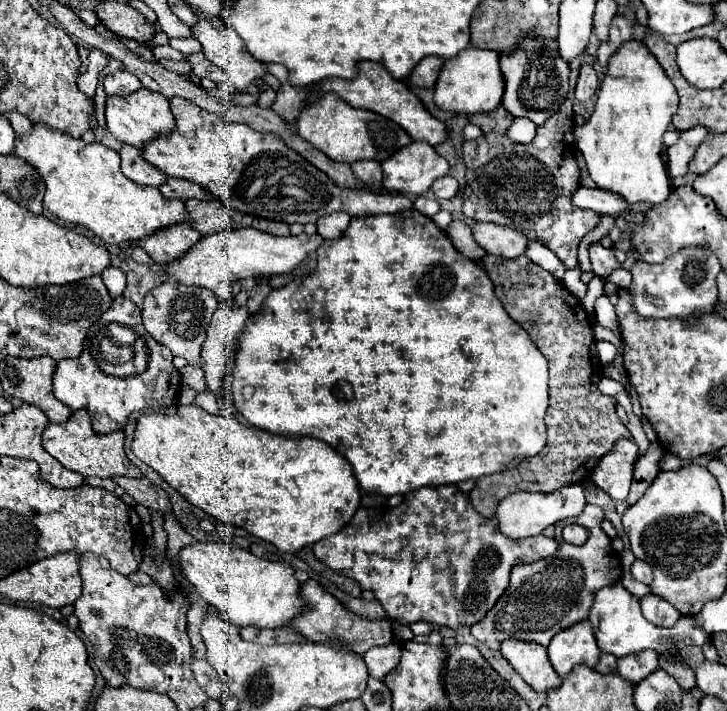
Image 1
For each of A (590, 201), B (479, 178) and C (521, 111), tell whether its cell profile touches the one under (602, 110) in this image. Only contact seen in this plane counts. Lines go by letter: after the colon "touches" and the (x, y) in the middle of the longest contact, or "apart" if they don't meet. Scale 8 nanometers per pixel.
A: touches (615, 194)
B: touches (573, 137)
C: apart

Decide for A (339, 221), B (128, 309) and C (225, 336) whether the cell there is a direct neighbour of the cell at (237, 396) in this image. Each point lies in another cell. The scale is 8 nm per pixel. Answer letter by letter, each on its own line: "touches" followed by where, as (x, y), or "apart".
A: touches (342, 234)
B: apart
C: touches (244, 325)

